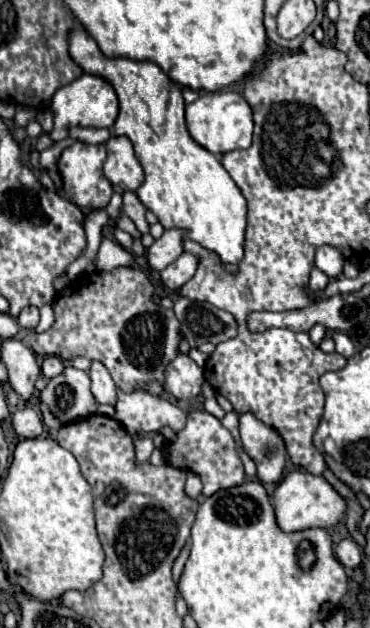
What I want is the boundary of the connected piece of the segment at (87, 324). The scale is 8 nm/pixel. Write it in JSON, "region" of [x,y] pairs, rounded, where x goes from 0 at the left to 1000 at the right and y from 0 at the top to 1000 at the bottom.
{"region":[[[308,427],[297,433],[249,433],[243,439],[189,449],[146,478],[151,513],[119,532],[81,532],[76,551],[108,567],[162,567],[173,573],[195,567],[232,567],[243,573],[270,573],[297,592],[314,615],[335,624],[368,618],[405,621],[411,627],[438,627],[443,586],[470,573],[481,561],[481,522],[486,513],[465,494],[443,494],[411,481],[416,459],[405,446],[368,427]]]}

